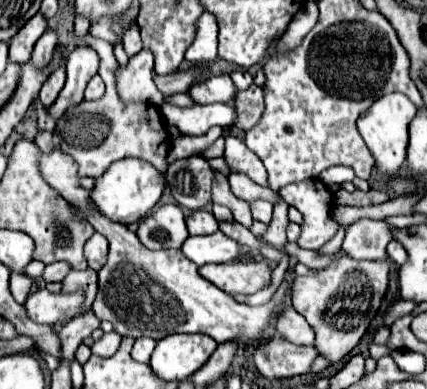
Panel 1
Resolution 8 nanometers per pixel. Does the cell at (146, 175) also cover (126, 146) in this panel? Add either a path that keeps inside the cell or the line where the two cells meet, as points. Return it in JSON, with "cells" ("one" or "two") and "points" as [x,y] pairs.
{"cells":"two","points":[[95,179],[102,176],[113,162],[132,157],[152,164],[164,175]]}

